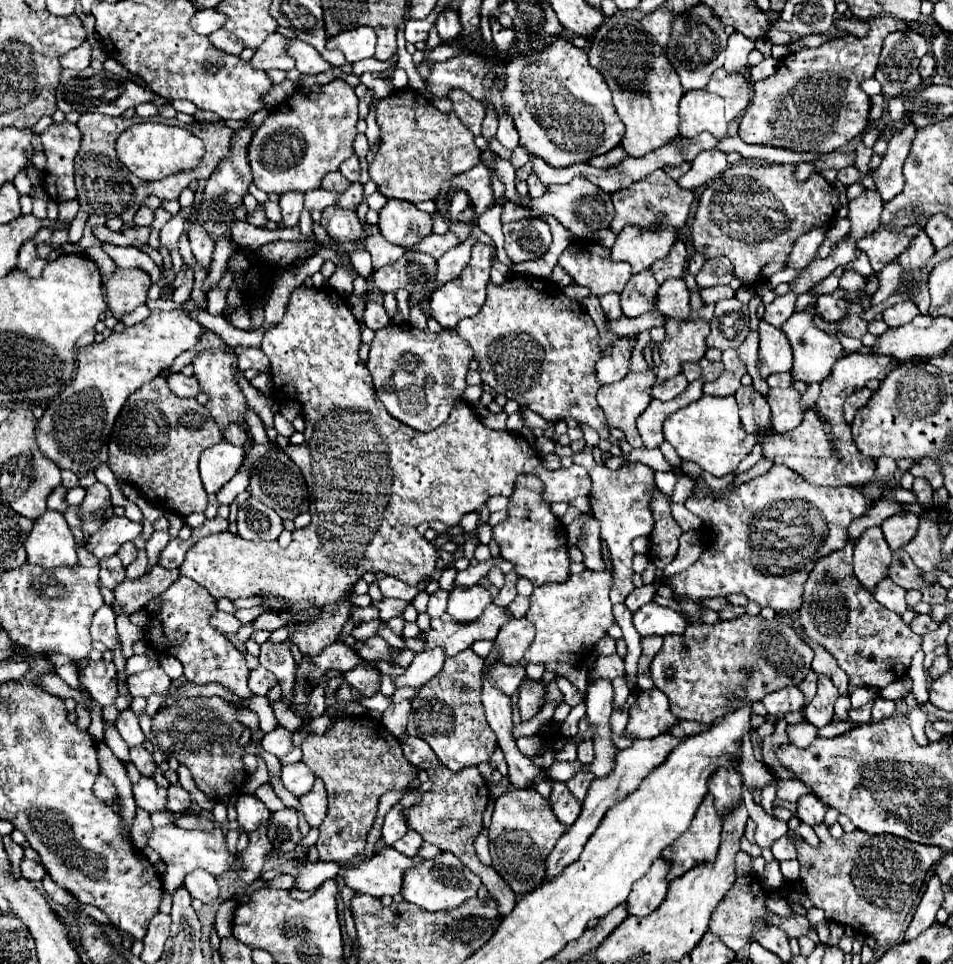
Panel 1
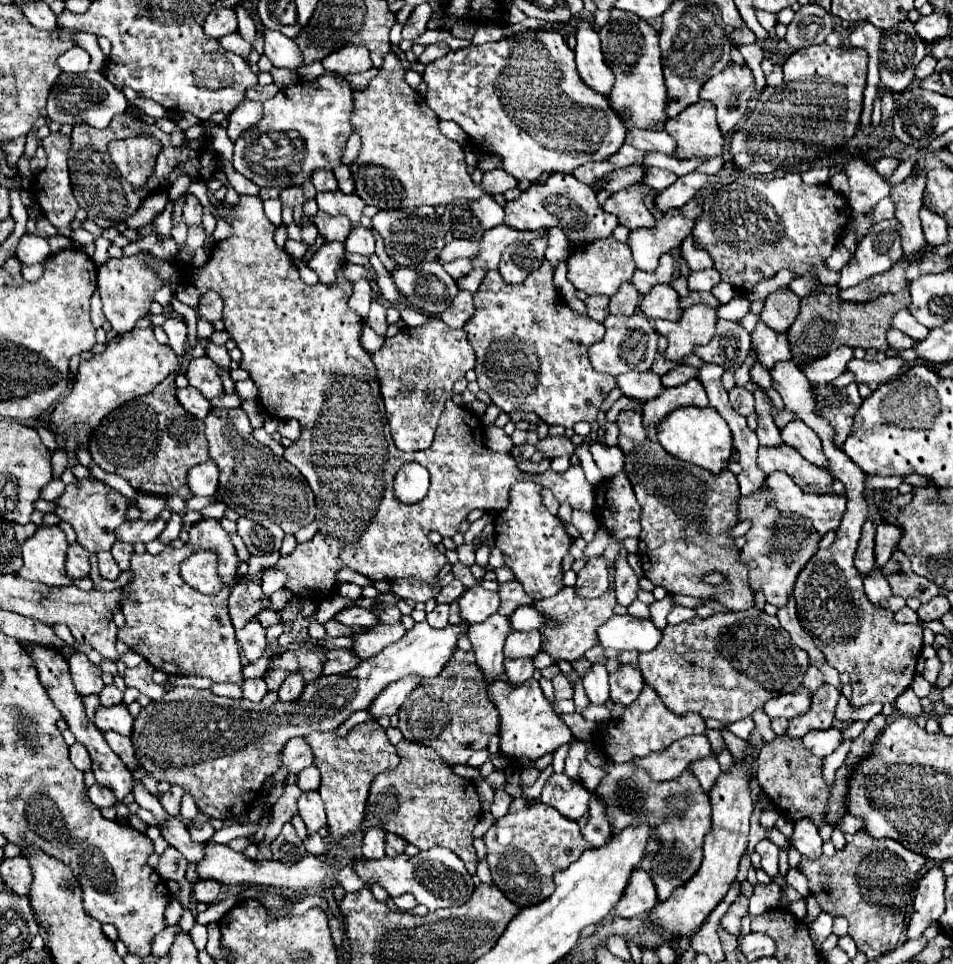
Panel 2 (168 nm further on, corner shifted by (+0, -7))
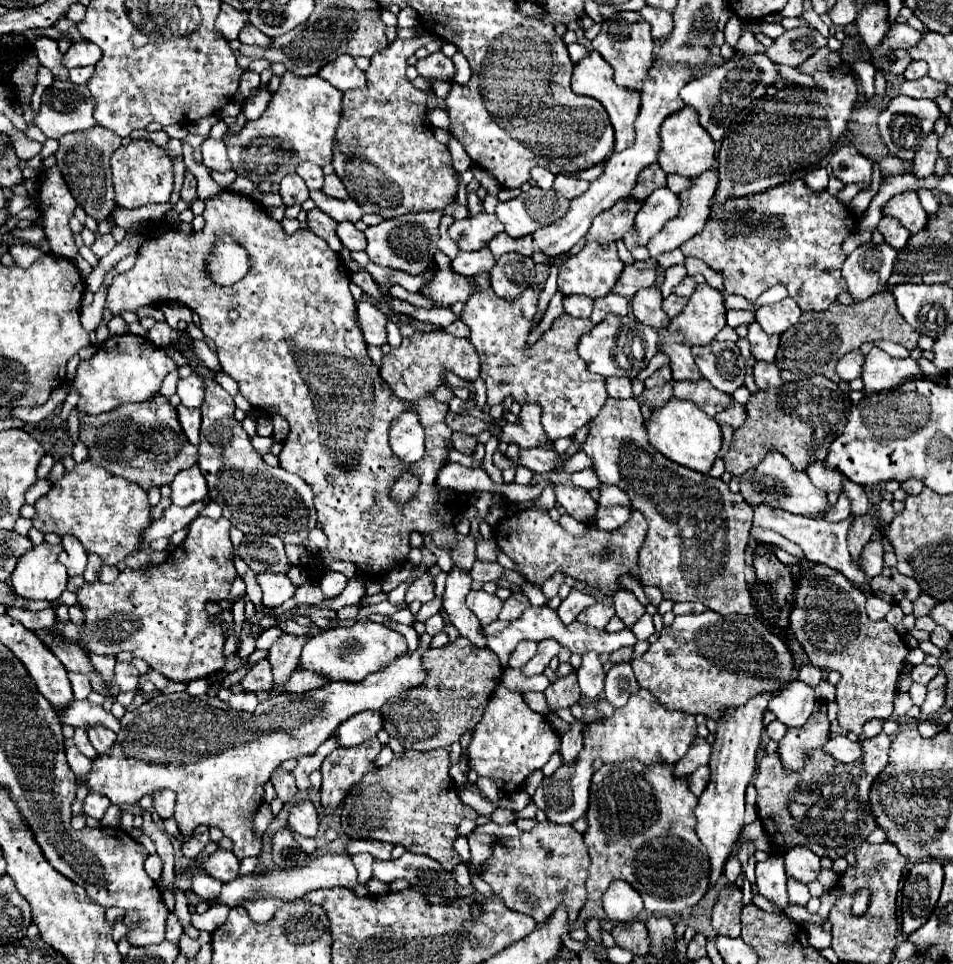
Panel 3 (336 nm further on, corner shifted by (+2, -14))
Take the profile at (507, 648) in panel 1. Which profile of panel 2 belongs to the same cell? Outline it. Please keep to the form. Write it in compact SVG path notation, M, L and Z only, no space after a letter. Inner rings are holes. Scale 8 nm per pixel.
M512 631L506 637L504 655L508 659L528 659L534 657L542 649L542 635L540 631Z

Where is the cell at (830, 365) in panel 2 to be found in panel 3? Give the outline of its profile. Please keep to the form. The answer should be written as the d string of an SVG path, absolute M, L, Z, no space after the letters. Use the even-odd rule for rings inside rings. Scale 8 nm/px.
M852 350L848 352L846 356L842 356L836 364L836 374L840 380L854 380L860 376L860 370L862 370L862 364L864 364L864 356L860 354L860 350Z

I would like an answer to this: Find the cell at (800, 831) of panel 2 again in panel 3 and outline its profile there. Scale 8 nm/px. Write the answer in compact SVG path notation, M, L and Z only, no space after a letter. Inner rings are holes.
M806 846L790 848L784 854L784 864L786 864L786 874L802 884L816 880L820 872L820 858Z

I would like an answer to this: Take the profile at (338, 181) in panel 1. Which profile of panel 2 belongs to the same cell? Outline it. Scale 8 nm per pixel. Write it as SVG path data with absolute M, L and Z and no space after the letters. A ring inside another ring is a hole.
M314 171L312 183L314 183L316 191L336 191L338 189L338 183L336 183L332 171Z

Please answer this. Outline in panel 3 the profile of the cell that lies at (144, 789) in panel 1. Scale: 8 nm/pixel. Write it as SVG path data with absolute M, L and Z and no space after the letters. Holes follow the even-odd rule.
M220 848L200 862L200 870L222 882L230 882L238 876L238 858L234 852Z

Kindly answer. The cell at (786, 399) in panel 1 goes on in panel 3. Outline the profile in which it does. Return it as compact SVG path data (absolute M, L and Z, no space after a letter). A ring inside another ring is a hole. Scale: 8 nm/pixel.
M810 462L806 466L806 474L812 484L824 492L840 492L842 490L842 474L838 470L828 470L824 462Z

